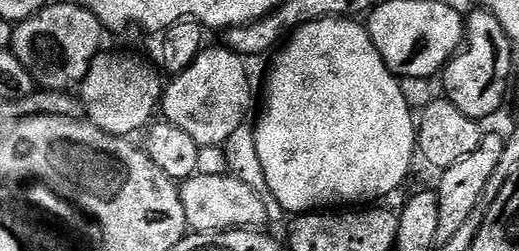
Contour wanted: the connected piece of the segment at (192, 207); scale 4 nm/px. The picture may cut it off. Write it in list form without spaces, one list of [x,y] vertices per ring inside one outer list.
[[[195,173],[181,182],[180,199],[184,203],[186,224],[195,233],[223,233],[229,229],[258,229],[267,224],[261,197],[247,183],[231,175]]]

